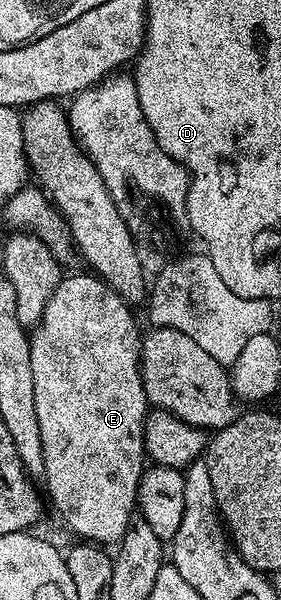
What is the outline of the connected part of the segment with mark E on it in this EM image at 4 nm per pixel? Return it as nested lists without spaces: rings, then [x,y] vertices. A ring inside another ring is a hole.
[[[85,273],[63,277],[44,308],[42,321],[28,338],[36,424],[42,445],[41,477],[46,478],[46,490],[72,533],[90,544],[118,544],[131,524],[138,479],[144,469],[142,428],[148,403],[142,387],[140,333],[134,327],[126,299],[101,278]]]

